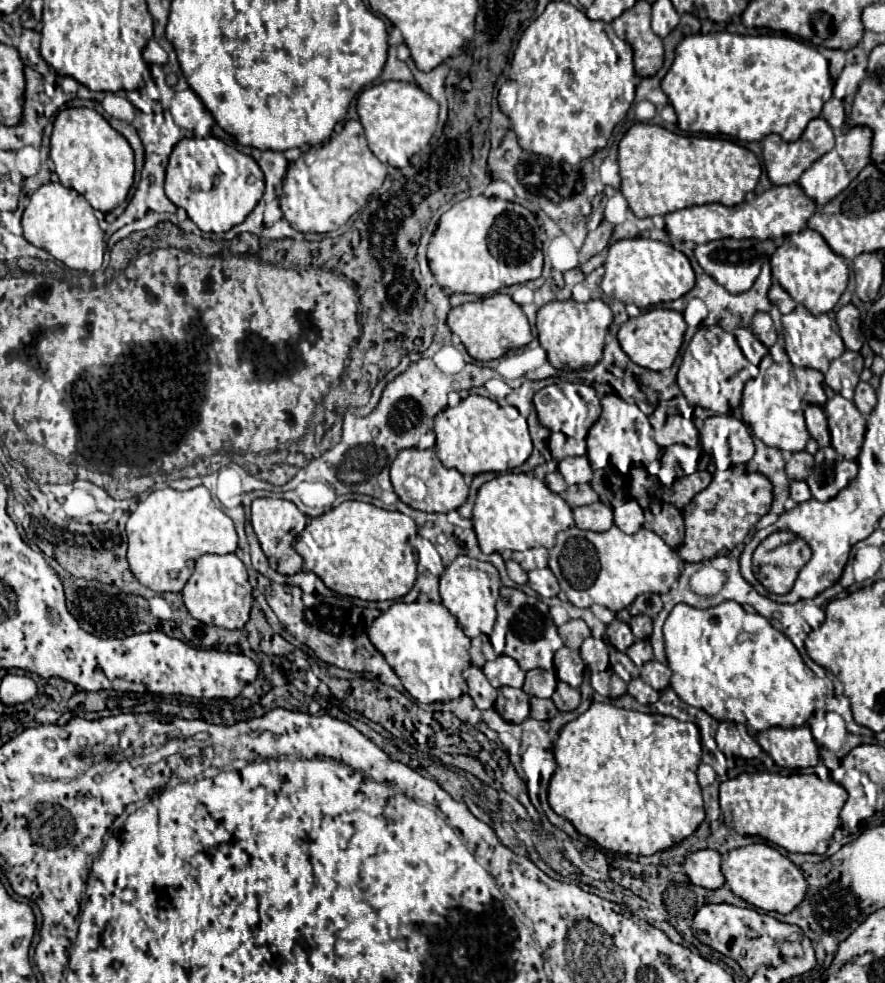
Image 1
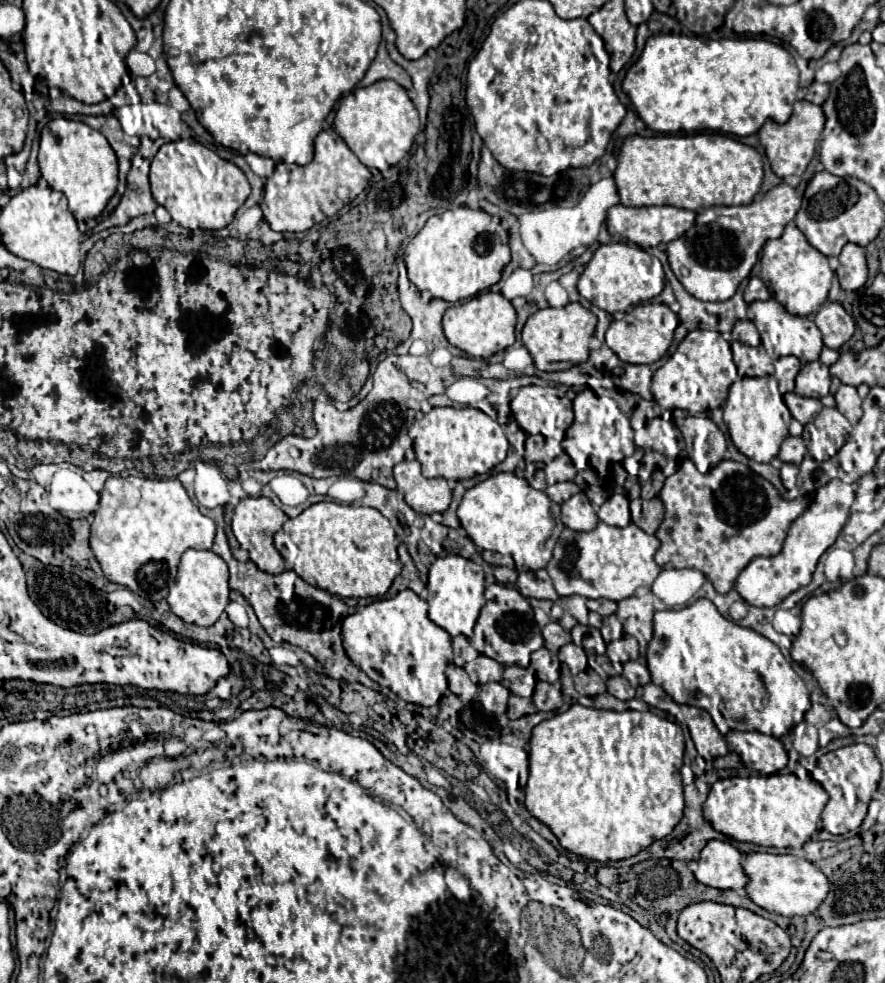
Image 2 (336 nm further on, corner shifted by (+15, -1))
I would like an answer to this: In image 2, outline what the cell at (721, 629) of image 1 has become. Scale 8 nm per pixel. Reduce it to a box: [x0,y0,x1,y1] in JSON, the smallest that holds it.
[646,599,811,737]

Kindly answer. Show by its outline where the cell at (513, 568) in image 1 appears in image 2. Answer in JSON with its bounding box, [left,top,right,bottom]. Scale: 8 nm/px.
[494,567,518,585]

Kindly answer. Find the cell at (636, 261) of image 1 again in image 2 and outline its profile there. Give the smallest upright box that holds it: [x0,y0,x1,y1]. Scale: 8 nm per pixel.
[578,241,664,313]

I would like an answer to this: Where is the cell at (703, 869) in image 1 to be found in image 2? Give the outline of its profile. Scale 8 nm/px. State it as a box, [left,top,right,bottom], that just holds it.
[696,841,748,889]

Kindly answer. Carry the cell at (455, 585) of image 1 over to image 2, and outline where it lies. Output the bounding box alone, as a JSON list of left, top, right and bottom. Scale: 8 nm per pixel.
[428,555,484,637]

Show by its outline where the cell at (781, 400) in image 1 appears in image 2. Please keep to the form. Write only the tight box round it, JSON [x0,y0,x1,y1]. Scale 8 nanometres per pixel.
[724,373,792,463]

